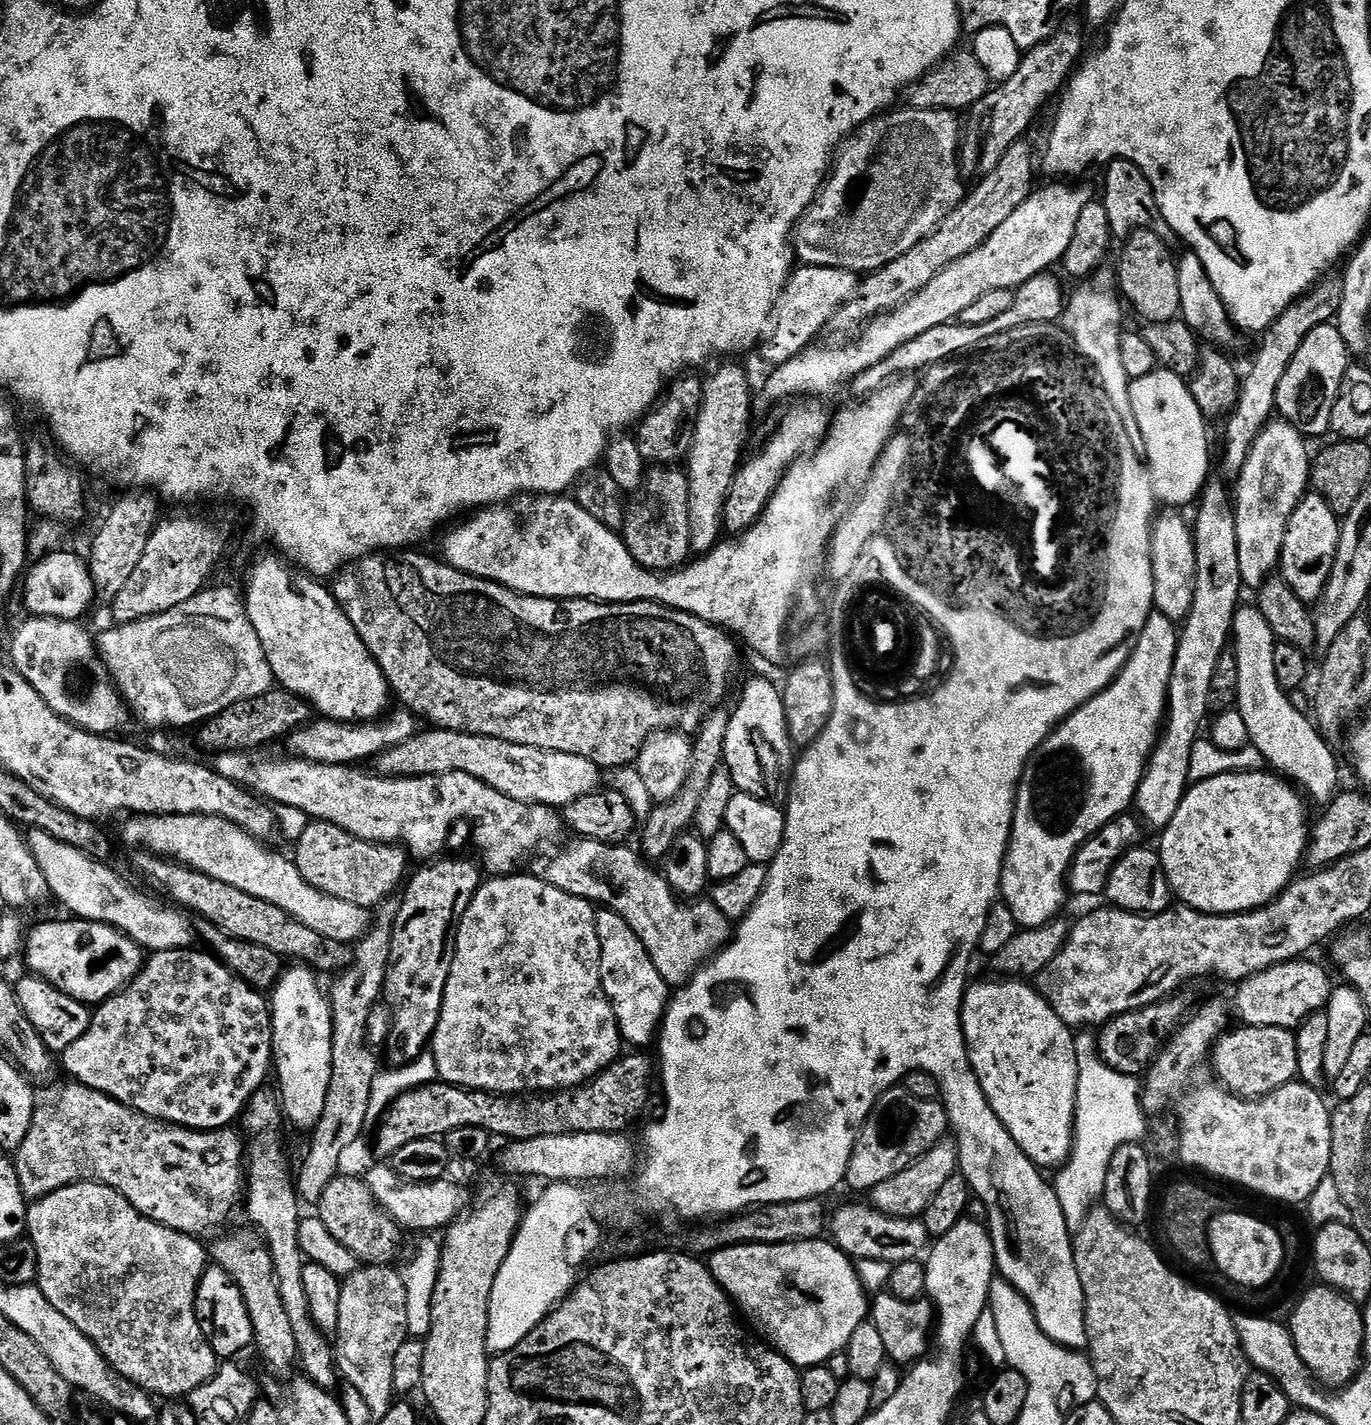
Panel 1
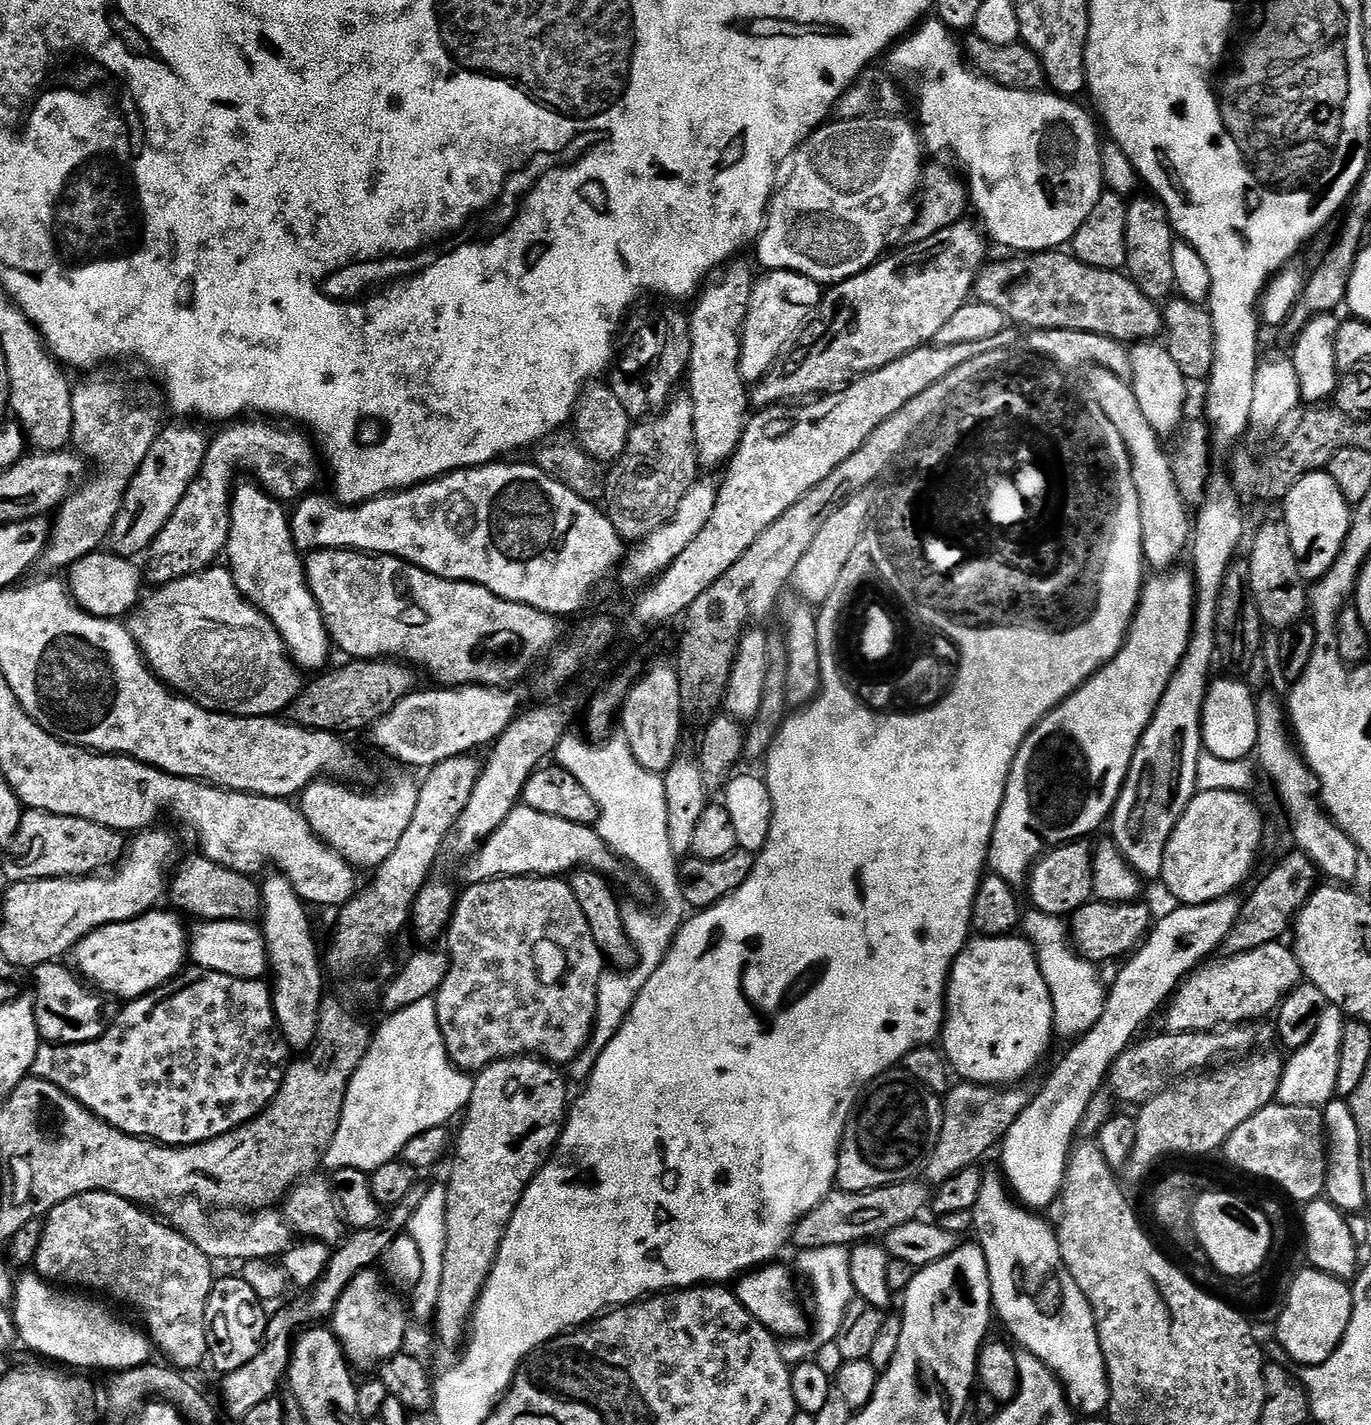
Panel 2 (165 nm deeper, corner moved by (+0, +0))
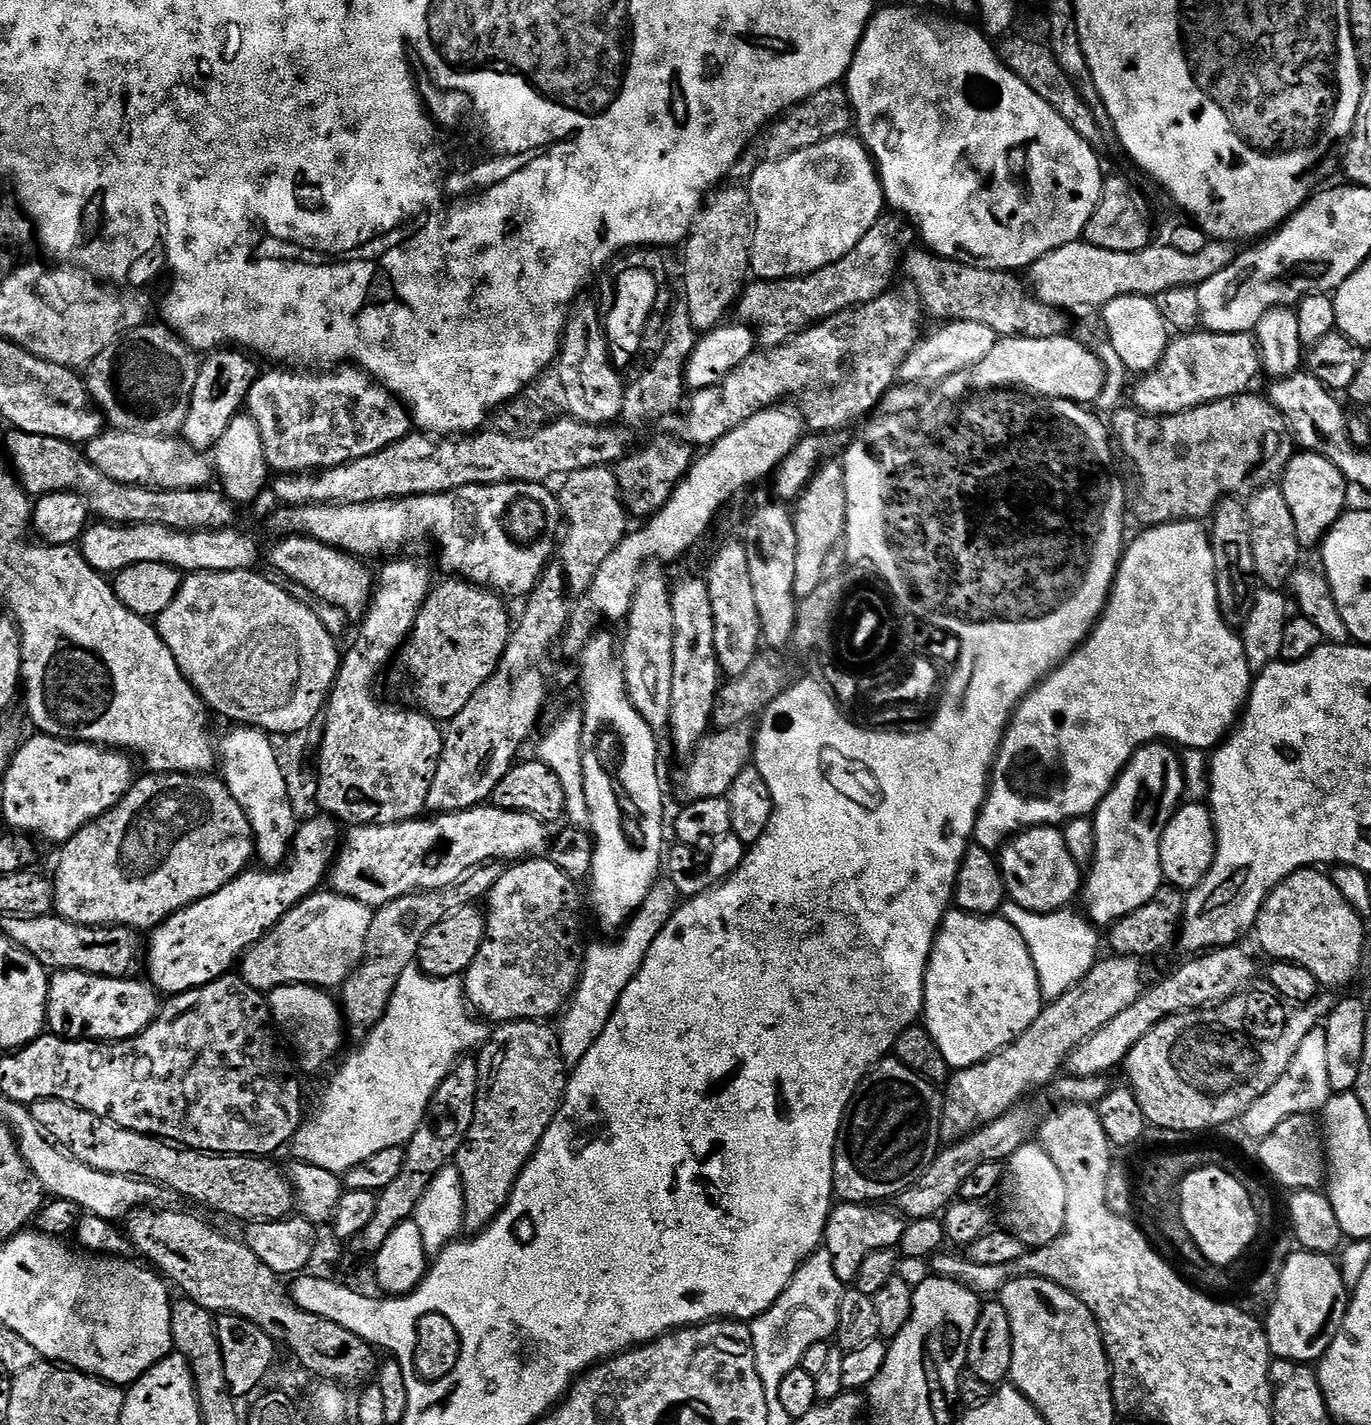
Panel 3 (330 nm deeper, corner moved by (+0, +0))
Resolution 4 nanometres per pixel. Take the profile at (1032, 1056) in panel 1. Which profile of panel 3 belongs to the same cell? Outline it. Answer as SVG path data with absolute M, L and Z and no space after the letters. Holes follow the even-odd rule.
M950 910L944 915L940 931L928 959L924 979L923 1027L938 1042L942 1058L946 1058L949 1069L969 1068L983 1060L989 1060L1008 1044L1013 1044L1038 1018L1046 1001L1040 992L1038 970L1035 969L1030 950L1021 934L1003 919L995 916L975 916L969 912Z

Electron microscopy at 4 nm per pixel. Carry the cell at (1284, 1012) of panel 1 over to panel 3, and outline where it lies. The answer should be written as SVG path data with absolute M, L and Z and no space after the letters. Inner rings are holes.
M1229 946L1209 950L1188 961L1177 972L1169 974L1165 980L1156 985L1145 987L1138 1002L1126 1006L1122 1014L1118 1014L1102 1030L1095 1032L1082 1046L1078 1046L1068 1056L1067 1071L1074 1076L1090 1078L1091 1076L1108 1076L1119 1069L1124 1060L1134 1050L1134 1046L1155 1024L1160 1024L1167 1016L1175 1016L1178 1012L1190 1012L1201 1008L1211 1008L1232 996L1237 996L1245 986L1256 976L1256 964L1248 952L1243 952L1240 946Z

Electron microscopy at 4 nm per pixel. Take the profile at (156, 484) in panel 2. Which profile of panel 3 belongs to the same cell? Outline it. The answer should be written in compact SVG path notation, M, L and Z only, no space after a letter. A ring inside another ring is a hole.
M213 350L203 357L198 370L198 382L194 384L194 394L190 400L190 414L186 414L186 422L182 429L185 444L196 451L207 453L215 449L222 434L226 434L226 426L235 416L241 415L248 403L250 386L254 386L258 375L257 361L244 350Z

